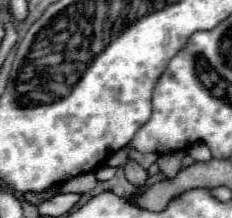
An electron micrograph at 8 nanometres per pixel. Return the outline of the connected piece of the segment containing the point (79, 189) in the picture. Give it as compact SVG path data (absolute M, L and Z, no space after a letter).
M84 173L84 175L78 175L70 181L66 181L62 187L60 187L60 193L78 193L78 195L84 195L84 193L90 193L94 187L96 187L96 177L94 173Z

